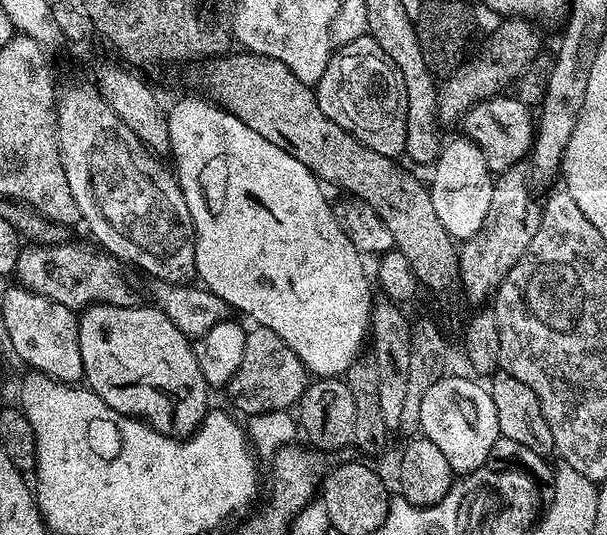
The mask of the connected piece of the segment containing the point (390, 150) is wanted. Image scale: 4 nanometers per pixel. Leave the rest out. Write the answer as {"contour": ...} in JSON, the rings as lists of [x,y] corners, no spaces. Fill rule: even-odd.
{"contour":[[[367,34],[341,45],[331,55],[324,74],[316,85],[320,110],[346,132],[351,132],[376,154],[401,157],[405,150],[407,98],[400,70]]]}

